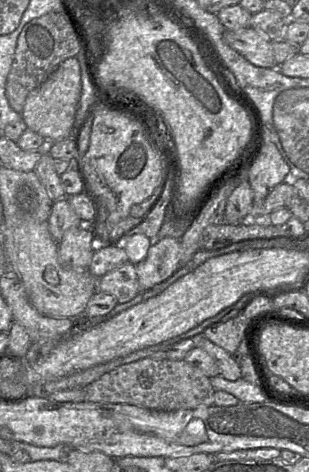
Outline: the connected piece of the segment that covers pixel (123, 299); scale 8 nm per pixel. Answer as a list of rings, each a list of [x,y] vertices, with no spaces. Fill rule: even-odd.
[[[127,262],[97,281],[98,291],[111,294],[118,303],[126,303],[141,293],[135,265]]]

